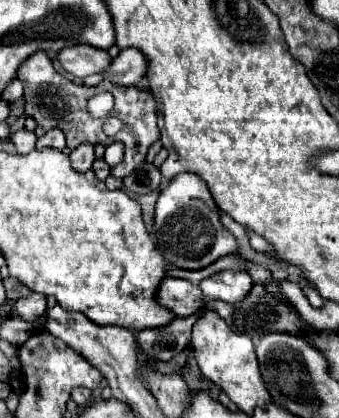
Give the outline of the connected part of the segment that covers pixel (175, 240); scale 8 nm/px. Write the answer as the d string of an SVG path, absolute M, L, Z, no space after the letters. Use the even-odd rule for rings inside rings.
M177 174L159 192L155 204L155 238L167 264L183 270L199 270L221 256L235 254L237 242L219 222L217 206L205 186L195 174Z

